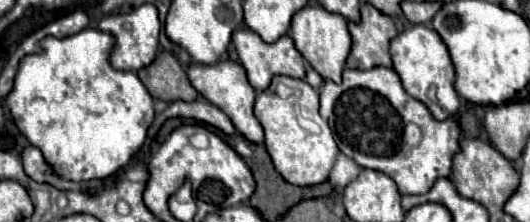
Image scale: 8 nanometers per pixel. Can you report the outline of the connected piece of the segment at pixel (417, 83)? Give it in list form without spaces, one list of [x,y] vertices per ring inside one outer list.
[[[410,26],[390,42],[394,70],[398,72],[404,90],[420,100],[436,120],[448,120],[460,110],[460,96],[454,90],[454,66],[448,48],[430,26]]]

